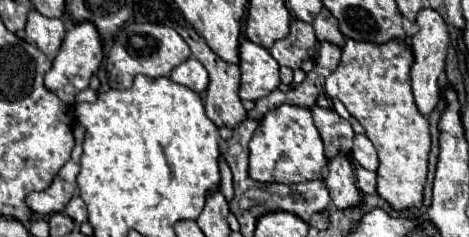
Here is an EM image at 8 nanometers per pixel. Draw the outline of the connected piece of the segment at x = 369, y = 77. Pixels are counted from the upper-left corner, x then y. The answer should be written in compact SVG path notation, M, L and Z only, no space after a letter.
M346 39L342 47L342 61L330 77L326 77L324 91L328 97L344 103L348 113L360 121L368 139L378 151L378 193L394 209L412 209L422 205L422 191L428 175L430 131L428 119L418 111L412 87L410 67L414 53L404 41L366 43Z

